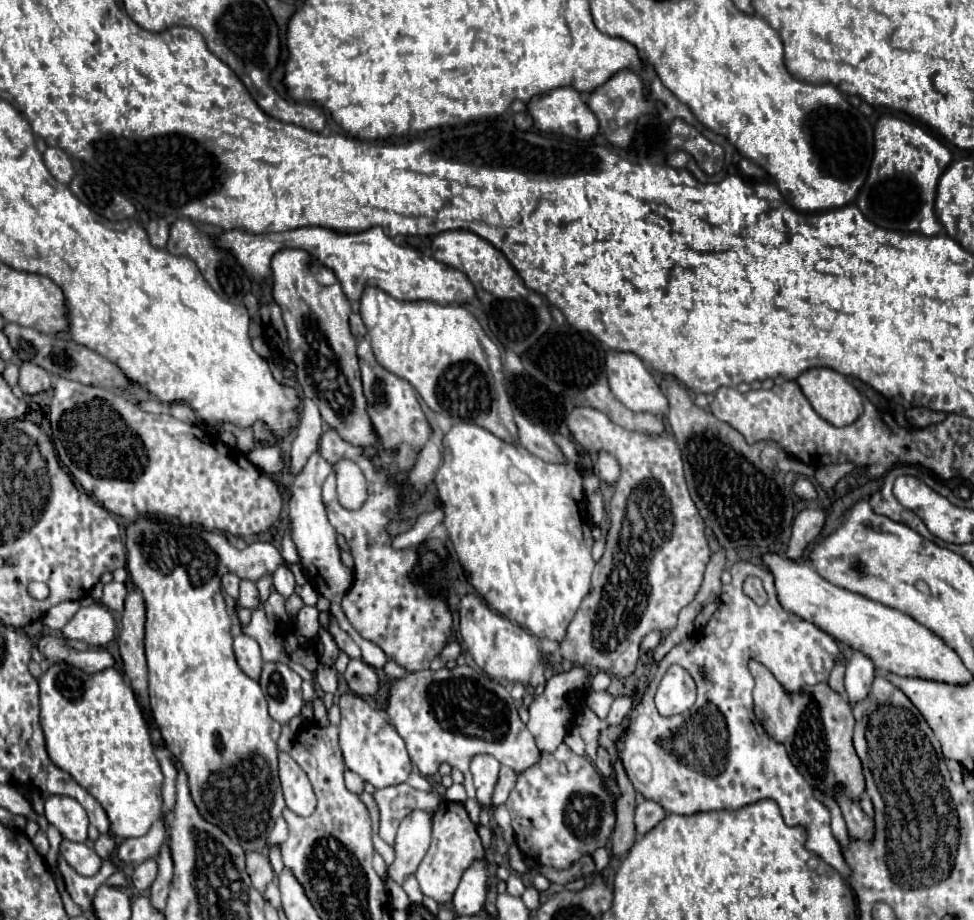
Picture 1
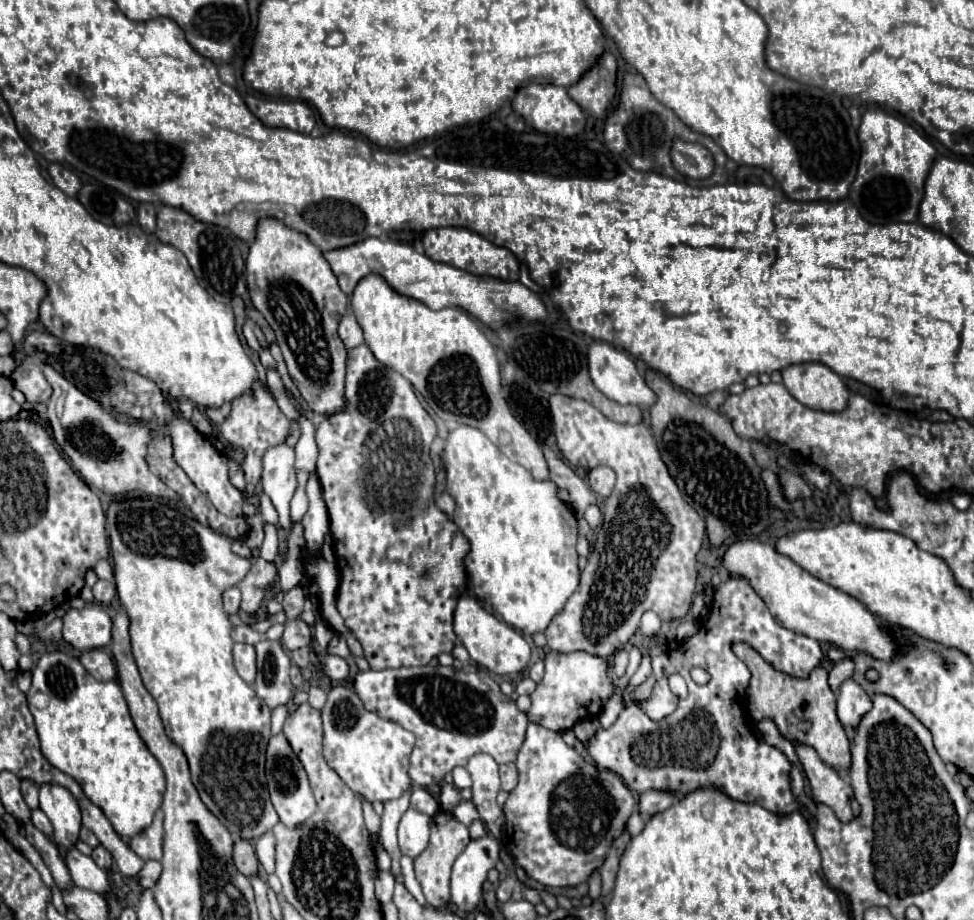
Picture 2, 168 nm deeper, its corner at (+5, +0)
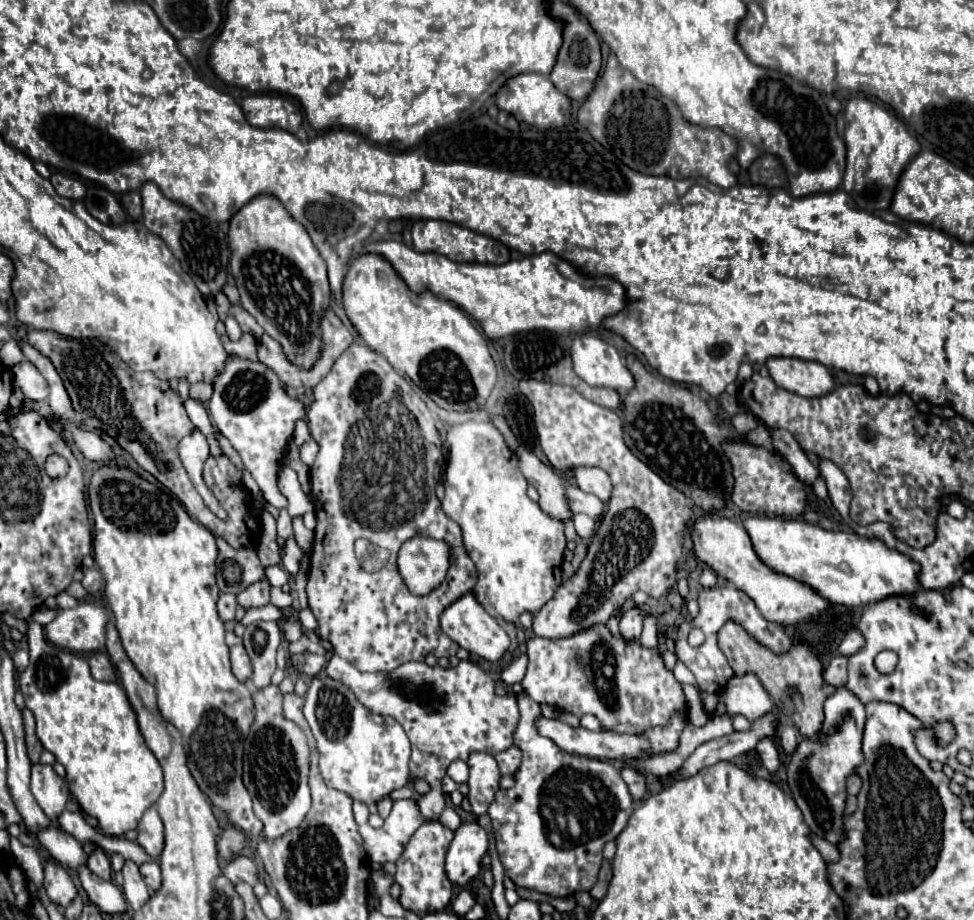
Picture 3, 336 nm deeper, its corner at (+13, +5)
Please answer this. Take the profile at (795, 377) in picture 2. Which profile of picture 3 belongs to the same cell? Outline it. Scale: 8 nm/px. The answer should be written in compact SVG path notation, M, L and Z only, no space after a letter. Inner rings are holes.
M767 358L767 368L777 386L795 392L799 396L815 398L833 390L831 372L819 364L801 358Z

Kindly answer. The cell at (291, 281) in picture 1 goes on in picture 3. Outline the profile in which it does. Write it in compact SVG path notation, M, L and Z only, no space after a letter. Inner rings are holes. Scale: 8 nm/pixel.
M259 194L251 202L241 206L239 212L229 220L227 240L229 240L229 248L233 250L229 268L241 296L241 306L263 326L263 330L271 338L281 342L285 354L289 354L289 360L293 364L299 364L303 368L313 366L317 354L321 352L319 322L321 322L321 314L325 314L331 302L331 290L327 282L325 260L321 258L319 250L313 246L305 226L299 224L275 196Z

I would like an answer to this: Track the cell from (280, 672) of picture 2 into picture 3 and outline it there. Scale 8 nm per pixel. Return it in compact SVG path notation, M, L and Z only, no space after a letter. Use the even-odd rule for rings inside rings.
M255 622L245 628L243 644L253 664L253 686L265 688L275 672L275 652L281 644L283 632L277 622Z

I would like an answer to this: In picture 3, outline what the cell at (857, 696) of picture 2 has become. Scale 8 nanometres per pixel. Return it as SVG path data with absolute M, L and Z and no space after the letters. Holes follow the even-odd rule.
M837 688L837 692L825 700L825 720L819 732L821 740L813 742L801 738L791 756L791 762L787 764L787 786L803 814L805 824L811 828L811 832L831 844L839 844L845 838L843 816L847 800L847 778L865 760L861 750L863 726L865 706L861 700L847 688Z

